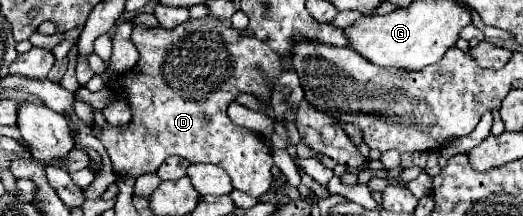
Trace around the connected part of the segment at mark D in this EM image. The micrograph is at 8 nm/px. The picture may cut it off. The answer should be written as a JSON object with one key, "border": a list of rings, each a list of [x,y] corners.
{"border":[[[214,16],[188,20],[172,30],[160,26],[144,28],[136,24],[132,32],[132,42],[140,52],[140,62],[136,70],[118,76],[114,82],[114,90],[124,92],[124,96],[130,102],[132,120],[126,126],[106,124],[102,130],[94,130],[94,136],[98,136],[100,142],[104,142],[116,174],[138,178],[140,174],[156,172],[168,156],[180,156],[190,164],[216,164],[224,168],[232,178],[232,186],[256,200],[262,194],[266,194],[274,180],[270,172],[274,164],[270,148],[264,142],[264,138],[256,132],[232,124],[232,120],[226,114],[226,108],[242,92],[270,98],[270,88],[264,84],[264,76],[278,78],[278,74],[282,74],[280,56],[258,38],[244,36],[236,28],[226,28]]]}

